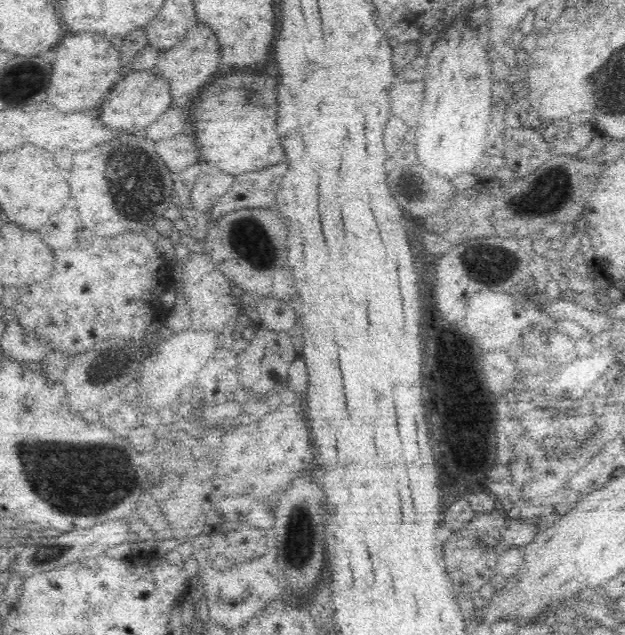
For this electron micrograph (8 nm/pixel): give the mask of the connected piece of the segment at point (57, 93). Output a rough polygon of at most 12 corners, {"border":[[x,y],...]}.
{"border":[[65,32],[48,101],[98,107],[122,76],[110,37]]}

